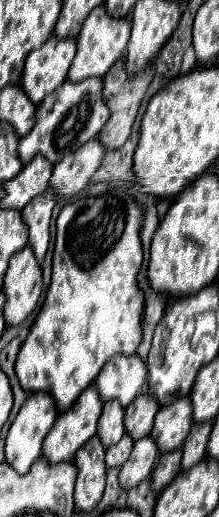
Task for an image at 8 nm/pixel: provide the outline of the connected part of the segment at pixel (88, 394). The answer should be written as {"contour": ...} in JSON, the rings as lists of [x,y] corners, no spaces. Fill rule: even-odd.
{"contour":[[[88,386],[68,412],[62,412],[44,440],[44,456],[50,464],[72,462],[78,448],[96,434],[102,400],[96,386]]]}

